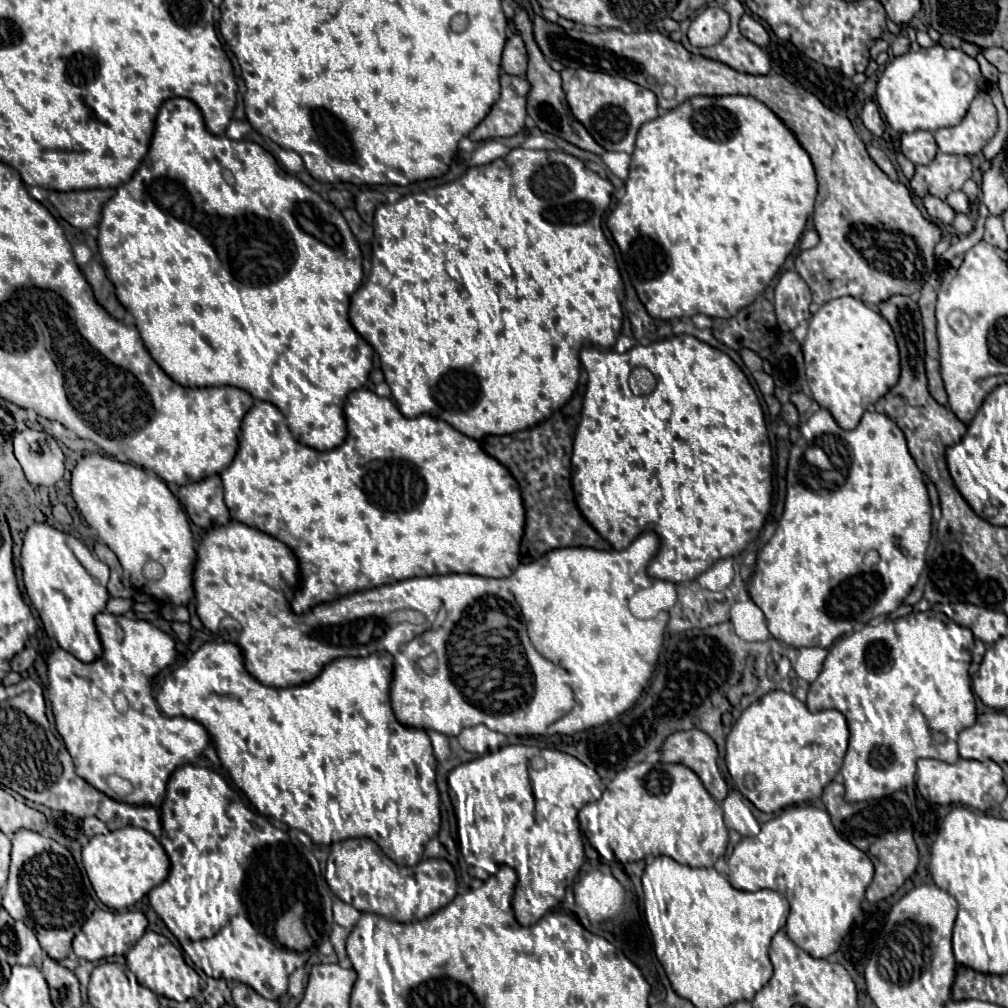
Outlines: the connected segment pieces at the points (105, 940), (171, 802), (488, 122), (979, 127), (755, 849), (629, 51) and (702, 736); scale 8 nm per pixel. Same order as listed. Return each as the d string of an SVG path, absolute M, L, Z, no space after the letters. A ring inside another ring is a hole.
M96 909L88 921L82 925L80 933L74 937L72 941L72 949L78 957L88 959L88 961L98 961L104 957L112 957L112 955L124 955L128 953L136 941L144 935L148 927L148 921L144 917L142 911L126 911L126 913L116 913L116 911L104 911L104 909Z
M178 767L168 781L168 793L160 811L164 829L160 843L166 849L172 867L168 879L148 893L152 909L176 937L183 952L206 975L240 981L264 999L278 1001L288 991L288 977L306 963L308 955L288 951L280 945L274 933L274 923L296 903L302 903L304 909L316 909L314 913L318 913L320 933L330 933L332 927L332 891L328 889L326 913L326 879L322 879L312 849L302 841L292 839L286 829L276 827L268 817L248 807L240 793L234 791L220 773L204 767ZM204 939L212 941L202 947Z
M508 73L500 75L500 83L500 99L494 103L486 119L470 133L470 139L474 141L510 137L524 129L526 97L530 91L530 83L526 81L526 77L514 77Z
M986 91L978 93L972 101L966 117L956 127L944 127L934 131L938 149L942 153L976 155L996 135L998 117L996 107Z
M814 805L786 807L778 817L762 825L760 835L744 837L734 847L734 853L728 859L728 867L730 867L728 881L732 883L732 887L742 891L772 889L782 893L788 899L790 914L786 923L786 933L800 949L804 949L816 959L826 959L840 947L842 939L846 937L846 933L850 931L854 923L856 913L860 913L864 891L870 885L874 875L874 867L868 855L856 849L852 843L844 841L832 827L828 811L818 809Z
M536 17L534 37L546 59L556 59L572 69L588 67L590 71L626 77L654 91L662 109L674 109L694 95L750 95L768 105L808 151L818 177L814 225L820 243L814 249L802 251L794 261L796 273L810 287L816 305L852 295L876 309L892 295L912 295L920 291L934 271L934 245L940 241L942 229L920 213L906 185L890 181L870 159L848 117L828 109L810 91L792 85L782 75L748 75L720 61L694 55L682 43L674 43L658 31L630 35L620 29L602 29L598 33L566 31L544 17ZM666 83L676 87L674 99L662 97L662 85ZM902 191L904 199L900 199ZM898 245L902 247L900 253L894 249Z
M700 729L680 731L666 739L662 747L662 761L666 763L682 763L688 769L692 769L700 781L704 783L706 791L722 803L726 795L730 793L724 777L720 777L718 765L716 765L716 743Z

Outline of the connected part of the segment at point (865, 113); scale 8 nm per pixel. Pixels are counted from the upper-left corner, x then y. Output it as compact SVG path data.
M868 101L864 107L862 107L862 123L866 125L866 129L868 131L872 131L874 135L884 135L884 129L886 129L886 125L884 125L884 121L882 121L882 115L880 115L880 111L878 111L878 105L874 103L874 101Z

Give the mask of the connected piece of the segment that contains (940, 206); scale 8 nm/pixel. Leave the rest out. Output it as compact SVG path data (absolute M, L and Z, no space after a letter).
M926 195L922 201L924 201L924 207L934 221L938 221L942 225L950 225L954 221L954 211L936 195Z

